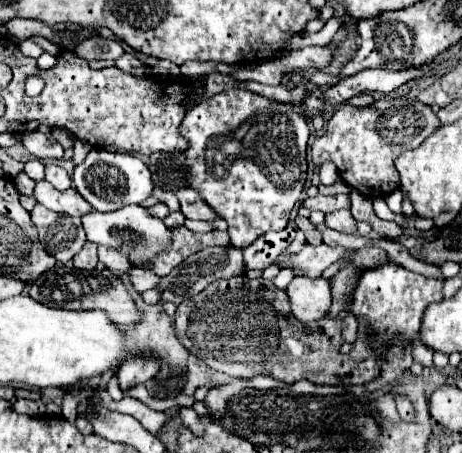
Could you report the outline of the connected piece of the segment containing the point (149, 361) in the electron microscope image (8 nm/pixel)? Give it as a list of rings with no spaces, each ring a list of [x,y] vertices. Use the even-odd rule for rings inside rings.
[[[131,354],[127,356],[127,362],[123,362],[123,366],[119,366],[117,370],[119,386],[123,392],[127,392],[131,386],[147,384],[149,380],[153,380],[157,372],[159,372],[159,360],[155,356]]]

